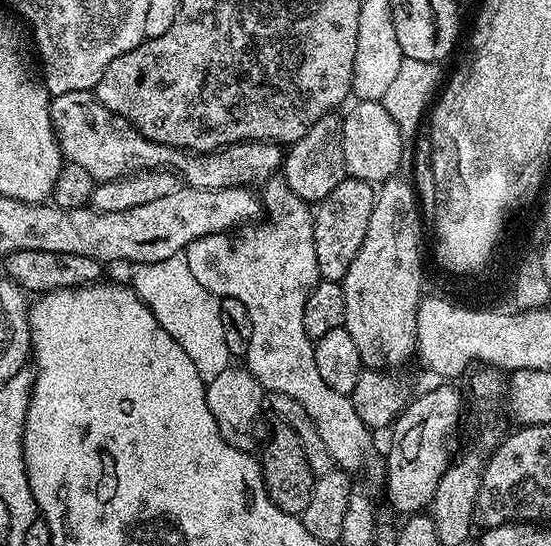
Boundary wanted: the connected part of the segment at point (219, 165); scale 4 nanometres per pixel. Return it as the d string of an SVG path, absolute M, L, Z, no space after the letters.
M74 91L54 96L51 101L51 120L59 148L66 162L89 169L97 181L121 179L140 171L167 169L178 173L189 187L220 191L226 187L247 187L262 184L282 168L285 151L280 144L266 141L233 143L218 151L192 153L178 147L166 147L146 139L125 117L105 109L91 91Z

